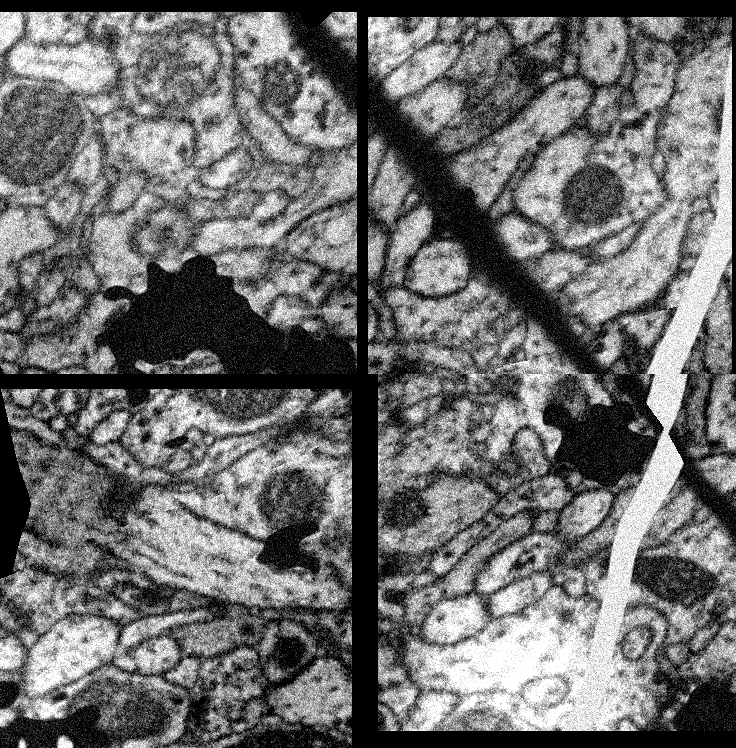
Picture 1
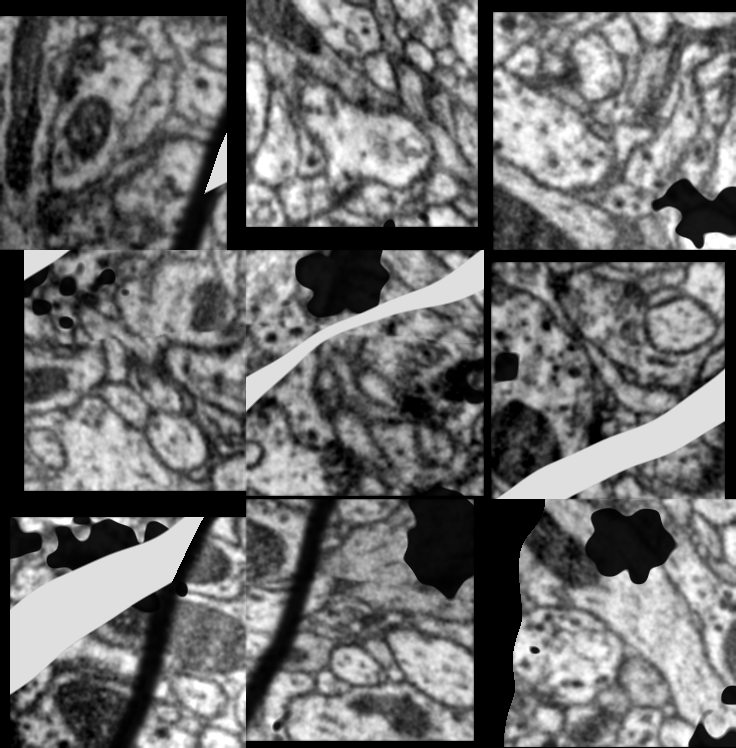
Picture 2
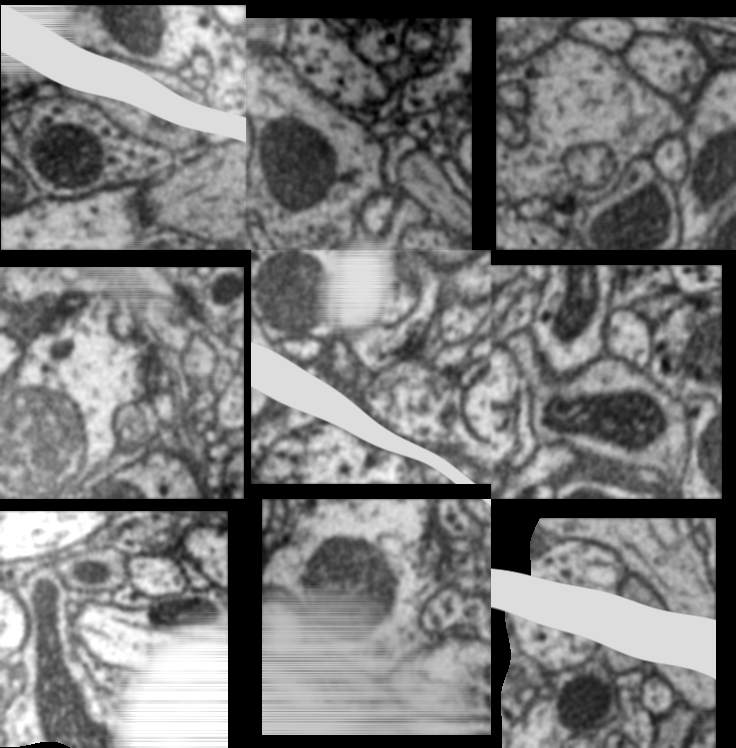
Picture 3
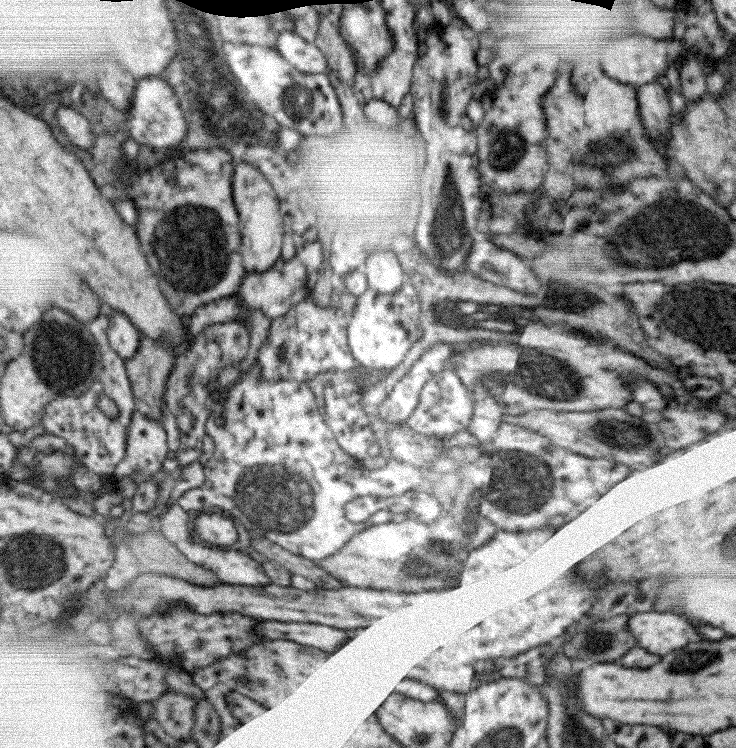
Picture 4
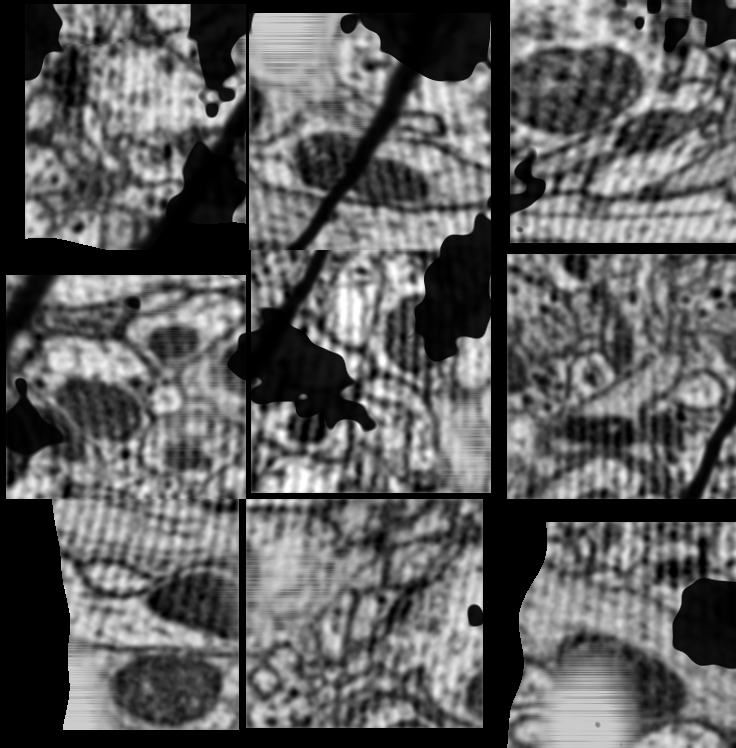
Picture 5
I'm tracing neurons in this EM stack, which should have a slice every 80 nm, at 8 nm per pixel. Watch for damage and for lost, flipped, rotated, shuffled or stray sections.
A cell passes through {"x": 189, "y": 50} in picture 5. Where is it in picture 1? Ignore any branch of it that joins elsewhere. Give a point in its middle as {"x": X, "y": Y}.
{"x": 158, "y": 655}

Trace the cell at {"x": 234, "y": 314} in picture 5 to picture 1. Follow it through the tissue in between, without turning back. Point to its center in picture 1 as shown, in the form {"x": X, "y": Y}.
{"x": 454, "y": 619}

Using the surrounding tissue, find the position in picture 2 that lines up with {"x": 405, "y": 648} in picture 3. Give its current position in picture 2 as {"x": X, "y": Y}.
{"x": 119, "y": 268}

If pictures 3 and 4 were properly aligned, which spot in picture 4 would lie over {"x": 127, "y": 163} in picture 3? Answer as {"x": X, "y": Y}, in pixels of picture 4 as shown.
{"x": 580, "y": 478}

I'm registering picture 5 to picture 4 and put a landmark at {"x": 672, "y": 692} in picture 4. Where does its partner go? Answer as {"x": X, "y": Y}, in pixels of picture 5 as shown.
{"x": 183, "y": 97}

